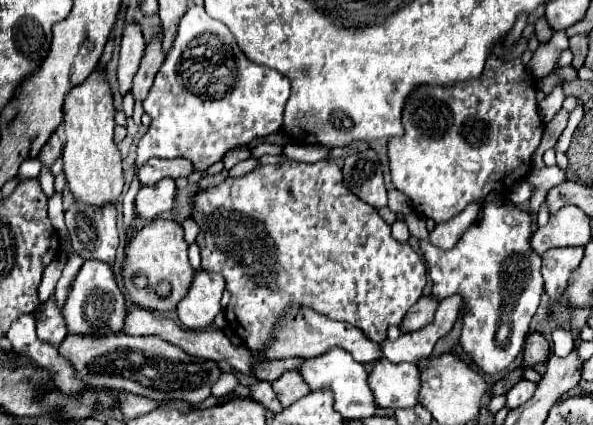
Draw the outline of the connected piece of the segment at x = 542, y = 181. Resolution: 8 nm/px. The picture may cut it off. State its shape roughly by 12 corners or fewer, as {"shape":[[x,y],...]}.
{"shape":[[558,165],[530,169],[526,181],[532,185],[530,211],[538,213],[542,197],[566,181]]}

